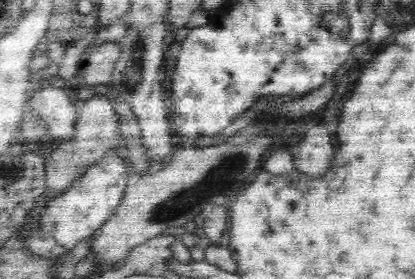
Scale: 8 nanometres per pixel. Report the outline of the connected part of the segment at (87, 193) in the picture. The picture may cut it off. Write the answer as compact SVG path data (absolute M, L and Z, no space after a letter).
M109 151L97 163L90 165L63 193L47 200L42 209L40 226L32 232L29 230L24 239L30 255L38 255L42 259L66 256L77 243L99 231L105 222L112 219L123 199L129 177L127 167L124 155Z

